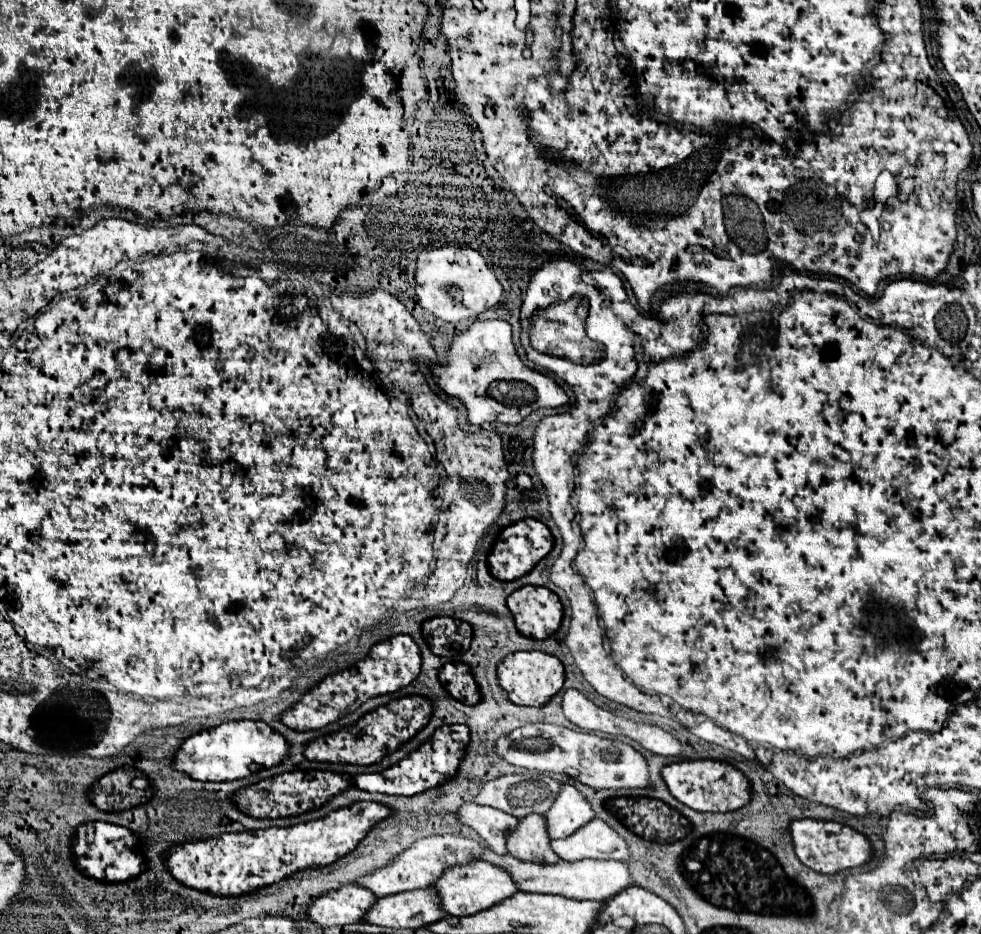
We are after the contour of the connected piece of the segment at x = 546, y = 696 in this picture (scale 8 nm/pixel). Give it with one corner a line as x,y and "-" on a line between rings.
512,652
498,664
498,684
518,706
544,706
564,684
564,666
546,652

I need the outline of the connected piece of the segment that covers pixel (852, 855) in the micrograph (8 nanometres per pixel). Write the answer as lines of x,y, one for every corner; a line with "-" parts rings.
792,820
790,822
790,834
794,842
794,850
798,860
812,868
814,872
822,874
834,874
846,868
862,866
870,860
872,848
866,836
852,830
850,826
838,824
838,822
826,822
826,820

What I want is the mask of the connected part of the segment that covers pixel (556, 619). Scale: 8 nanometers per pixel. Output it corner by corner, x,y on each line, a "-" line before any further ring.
522,586
506,600
514,616
516,630
528,638
550,638
562,622
562,604
558,596
542,586

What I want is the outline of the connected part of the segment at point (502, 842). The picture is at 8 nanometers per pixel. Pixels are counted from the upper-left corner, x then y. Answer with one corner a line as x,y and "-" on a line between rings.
476,802
462,804
456,812
456,818
460,824
476,830
498,854
506,854
508,832
512,832
512,828
516,828
518,824
518,818
488,806
480,806

